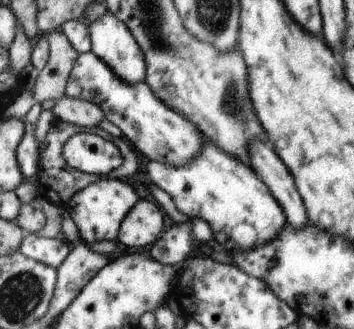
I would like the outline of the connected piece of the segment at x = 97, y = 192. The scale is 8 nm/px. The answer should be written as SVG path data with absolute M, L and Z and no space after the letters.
M101 179L93 185L87 185L79 193L71 197L71 201L65 205L65 211L71 215L75 227L77 227L77 237L85 245L93 245L97 241L111 241L117 239L121 221L127 217L131 207L139 201L139 195L131 185L119 179Z

